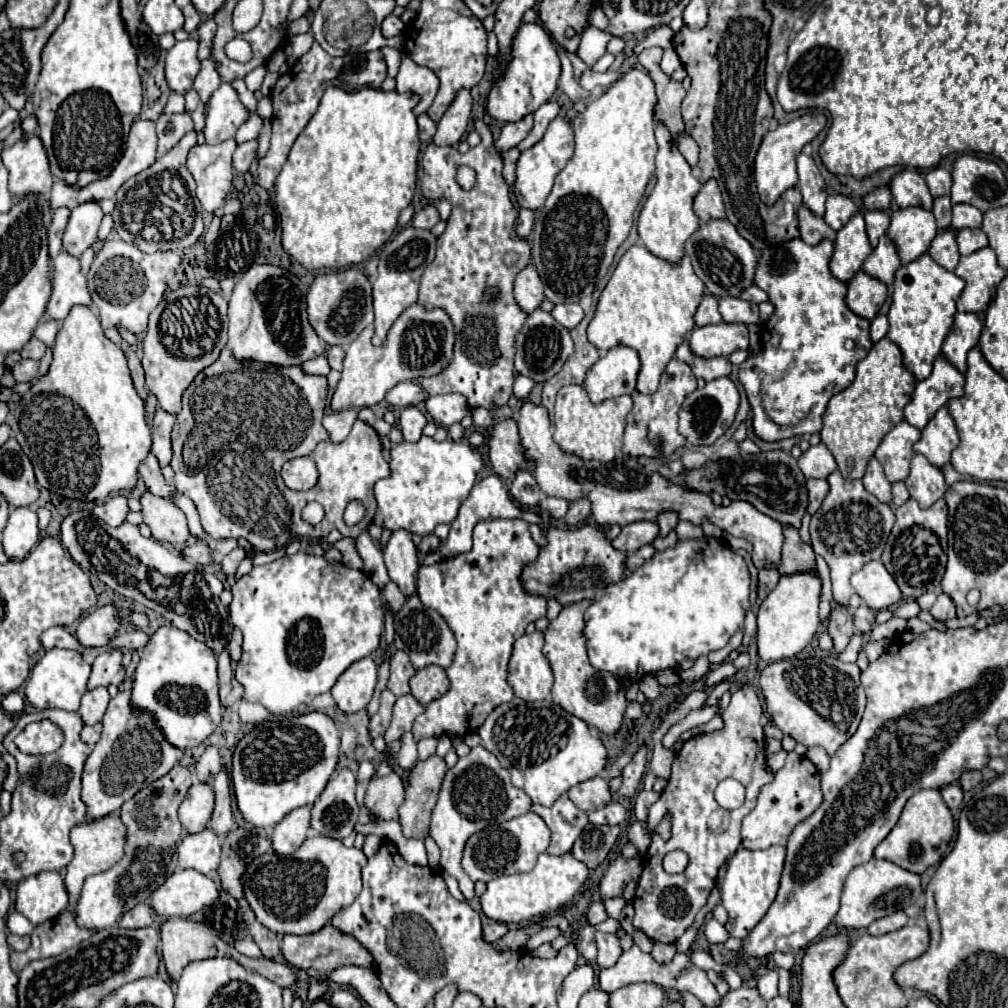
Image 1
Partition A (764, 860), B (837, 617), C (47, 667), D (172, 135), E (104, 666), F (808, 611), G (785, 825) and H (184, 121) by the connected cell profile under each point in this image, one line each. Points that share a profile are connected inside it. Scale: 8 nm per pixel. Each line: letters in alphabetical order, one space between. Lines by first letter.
A
B
C
D H
E
F
G

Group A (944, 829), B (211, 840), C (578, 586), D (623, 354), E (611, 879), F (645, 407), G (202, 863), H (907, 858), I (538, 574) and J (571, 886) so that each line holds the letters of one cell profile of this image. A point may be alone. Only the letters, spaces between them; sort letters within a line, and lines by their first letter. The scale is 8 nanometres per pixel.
A H
B G
C I
D
E
F
J

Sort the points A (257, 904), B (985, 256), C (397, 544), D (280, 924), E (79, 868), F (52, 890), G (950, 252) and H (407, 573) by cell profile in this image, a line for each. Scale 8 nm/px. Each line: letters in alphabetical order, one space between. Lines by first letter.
A D
B
C H
E
F
G

